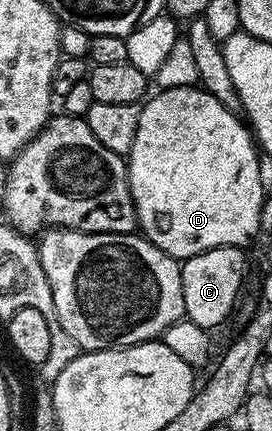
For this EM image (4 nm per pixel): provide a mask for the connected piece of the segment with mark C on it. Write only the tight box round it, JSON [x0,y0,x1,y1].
[181,247,245,329]

